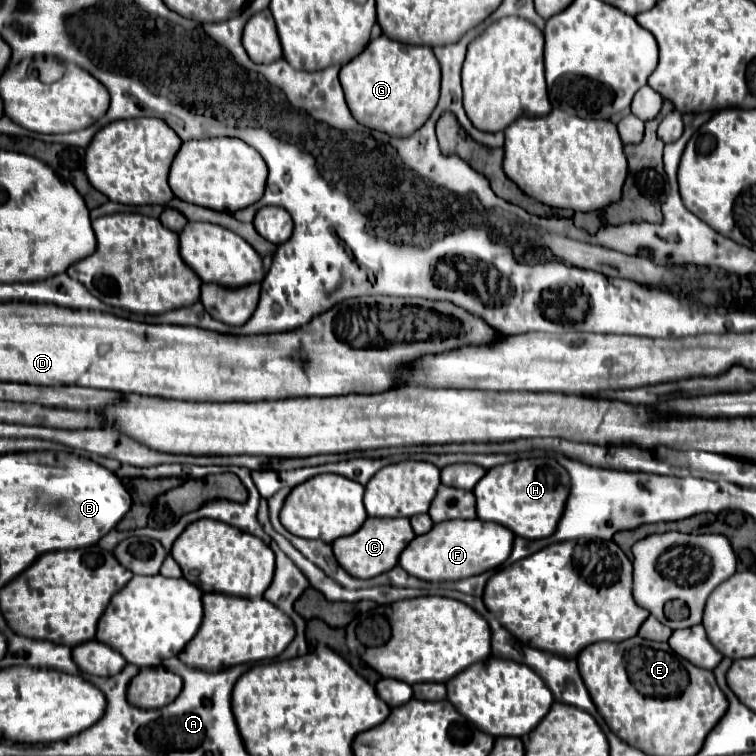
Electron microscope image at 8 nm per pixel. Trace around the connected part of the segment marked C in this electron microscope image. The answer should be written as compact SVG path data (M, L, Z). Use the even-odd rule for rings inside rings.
M367 518L365 524L351 536L343 536L339 540L335 540L333 546L333 554L337 558L337 562L355 578L375 578L387 570L391 570L397 560L399 554L403 552L403 548L411 542L411 538L415 538L415 534L411 534L411 524L409 518Z

